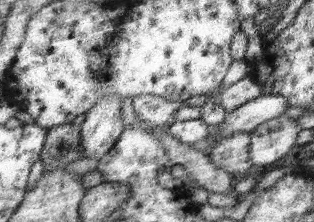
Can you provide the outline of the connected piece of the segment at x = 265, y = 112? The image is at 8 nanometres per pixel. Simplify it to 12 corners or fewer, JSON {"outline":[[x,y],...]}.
{"outline":[[262,95],[228,113],[217,135],[198,147],[209,156],[215,142],[235,131],[252,133],[285,114],[287,97]]}

